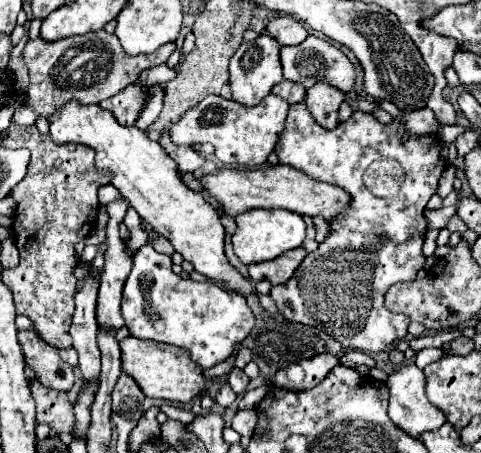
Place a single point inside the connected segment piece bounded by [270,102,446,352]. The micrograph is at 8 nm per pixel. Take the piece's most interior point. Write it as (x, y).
(378, 241)

